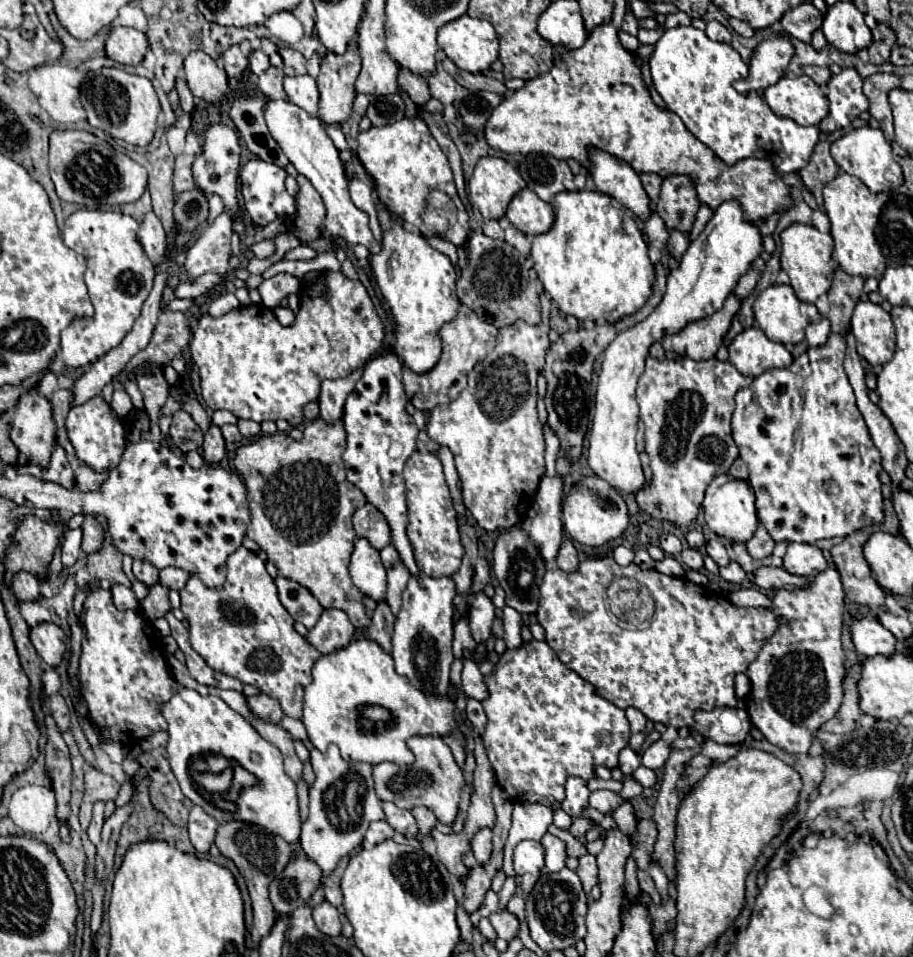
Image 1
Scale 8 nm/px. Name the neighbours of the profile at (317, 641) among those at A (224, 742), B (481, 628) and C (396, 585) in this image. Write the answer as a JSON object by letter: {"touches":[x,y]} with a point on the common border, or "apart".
{"A":"apart","B":"apart","C":"apart"}

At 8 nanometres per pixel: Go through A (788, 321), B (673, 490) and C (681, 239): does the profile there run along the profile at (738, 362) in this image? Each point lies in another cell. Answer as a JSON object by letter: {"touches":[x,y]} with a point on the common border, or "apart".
{"A":{"touches":[768,337]},"B":{"touches":[739,370]},"C":"apart"}

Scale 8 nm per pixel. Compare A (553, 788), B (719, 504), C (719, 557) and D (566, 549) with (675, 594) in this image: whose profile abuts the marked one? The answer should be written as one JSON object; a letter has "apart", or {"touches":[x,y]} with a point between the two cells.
{"A":{"touches":[582,677]},"B":"apart","C":"apart","D":{"touches":[568,571]}}

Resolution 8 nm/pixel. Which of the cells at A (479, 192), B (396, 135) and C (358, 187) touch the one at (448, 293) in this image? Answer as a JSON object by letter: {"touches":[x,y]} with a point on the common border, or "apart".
{"A":"apart","B":{"touches":[387,209]},"C":{"touches":[378,221]}}

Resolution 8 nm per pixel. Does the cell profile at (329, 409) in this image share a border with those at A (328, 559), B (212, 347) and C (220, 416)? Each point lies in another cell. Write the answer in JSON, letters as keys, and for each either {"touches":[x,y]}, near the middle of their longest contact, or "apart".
{"A":{"touches":[327,421]},"B":{"touches":[336,378]},"C":"apart"}

